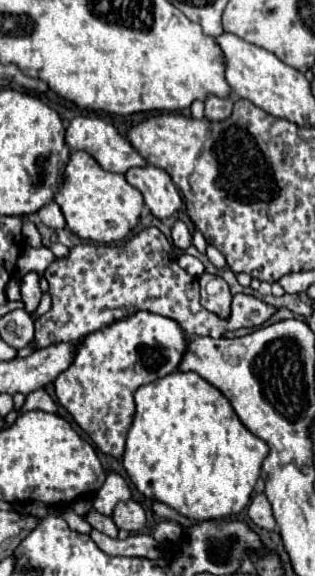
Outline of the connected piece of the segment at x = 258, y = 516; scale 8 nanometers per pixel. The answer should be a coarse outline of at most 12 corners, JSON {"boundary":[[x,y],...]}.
{"boundary":[[266,494],[254,496],[248,516],[264,530],[276,530]]}

